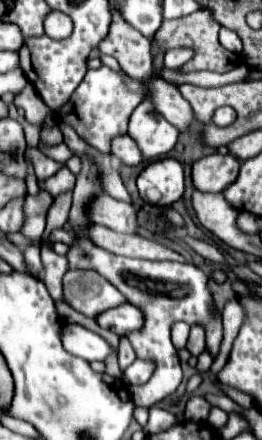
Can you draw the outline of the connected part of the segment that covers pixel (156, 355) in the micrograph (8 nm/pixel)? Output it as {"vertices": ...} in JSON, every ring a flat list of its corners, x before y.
{"vertices":[[75,237,69,253,69,267,71,269,95,269,99,271,111,285,115,285,125,301,131,305,137,305,141,313,145,313,145,329,139,329,126,334,135,349,137,359,145,361,157,361,155,369,155,383,151,387,151,381,147,381,141,387,131,387,131,399,137,407,153,407,161,399,175,393,175,389,181,383,181,369,179,361,171,361,171,323,185,321,189,325,201,325,205,329,205,343,209,355,215,359,219,353,221,337,223,337,223,325,221,325,221,313,215,307,213,295,207,287,209,277,197,269,191,263,173,263,173,261,147,261,147,259,129,259,121,255,113,255,101,247,95,247,87,243,83,237]]}

